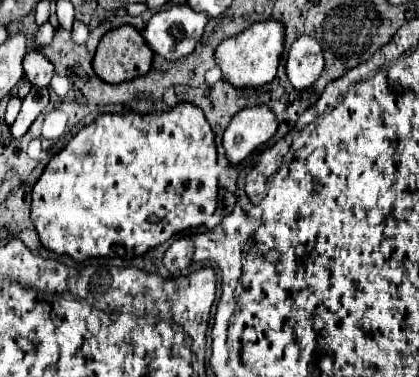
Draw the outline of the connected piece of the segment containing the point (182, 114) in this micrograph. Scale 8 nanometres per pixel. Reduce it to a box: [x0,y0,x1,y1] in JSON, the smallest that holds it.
[31,102,217,263]

